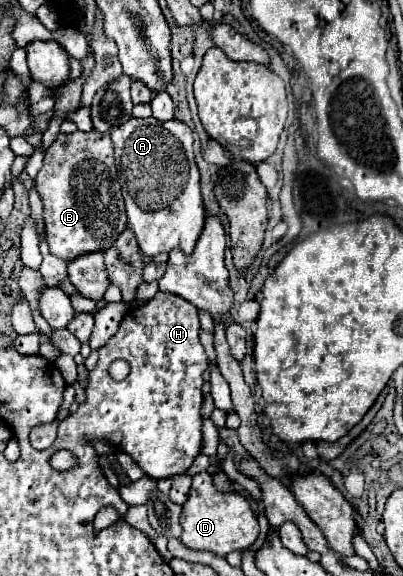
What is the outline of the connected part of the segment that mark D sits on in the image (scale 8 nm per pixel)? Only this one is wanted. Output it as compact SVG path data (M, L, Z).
M200 472L194 476L190 496L182 508L184 510L180 516L180 524L184 532L180 540L192 550L208 550L218 556L226 556L234 550L246 550L258 540L260 526L250 502L236 492L216 490L208 472Z

